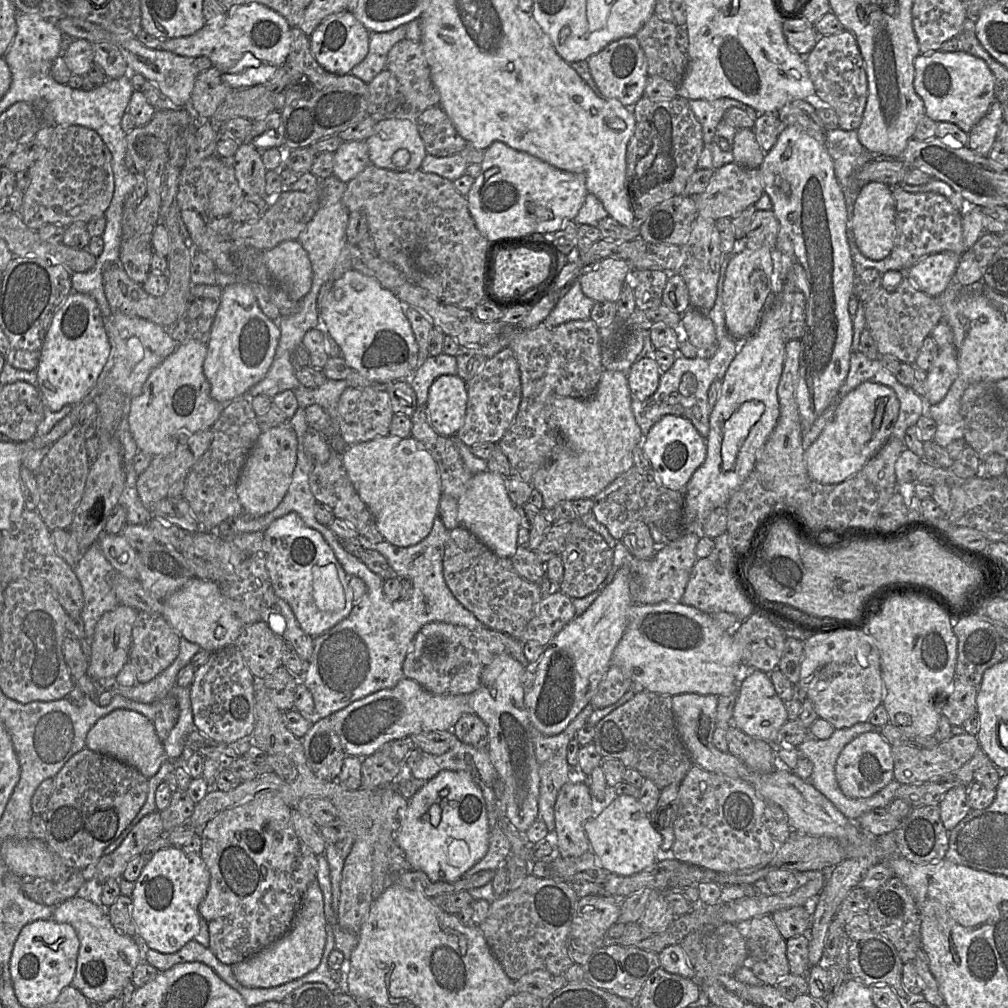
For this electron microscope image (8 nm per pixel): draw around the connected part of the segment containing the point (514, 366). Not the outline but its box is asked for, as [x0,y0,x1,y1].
[456,347,522,447]

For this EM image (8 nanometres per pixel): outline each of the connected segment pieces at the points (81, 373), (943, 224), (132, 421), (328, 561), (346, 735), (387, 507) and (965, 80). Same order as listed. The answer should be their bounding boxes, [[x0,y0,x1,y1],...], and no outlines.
[[36,292,111,411],[888,185,965,272],[127,340,224,456],[263,512,354,638],[329,677,472,758],[342,434,442,547],[914,50,995,133]]

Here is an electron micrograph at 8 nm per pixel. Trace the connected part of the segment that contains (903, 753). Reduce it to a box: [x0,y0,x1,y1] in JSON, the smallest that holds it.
[891,733,980,784]

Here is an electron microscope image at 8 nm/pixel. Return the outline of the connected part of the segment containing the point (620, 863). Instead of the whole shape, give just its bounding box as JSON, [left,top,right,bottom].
[584,795,665,875]

